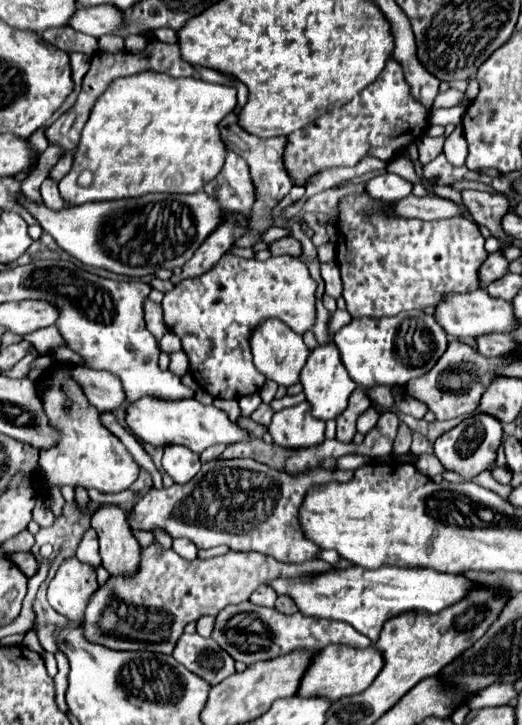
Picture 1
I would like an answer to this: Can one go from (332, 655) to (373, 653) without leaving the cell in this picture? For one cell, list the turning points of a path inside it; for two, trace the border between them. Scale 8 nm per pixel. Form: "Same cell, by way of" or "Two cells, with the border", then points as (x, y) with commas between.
Same cell, by way of (334, 662)

